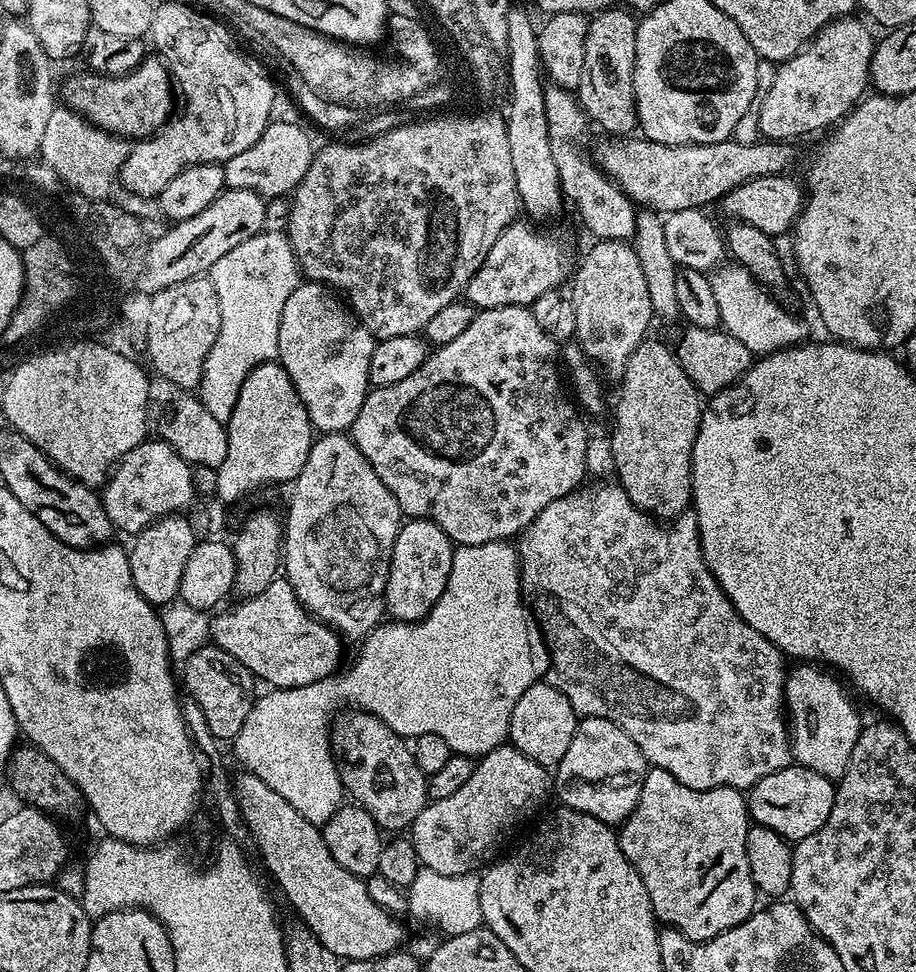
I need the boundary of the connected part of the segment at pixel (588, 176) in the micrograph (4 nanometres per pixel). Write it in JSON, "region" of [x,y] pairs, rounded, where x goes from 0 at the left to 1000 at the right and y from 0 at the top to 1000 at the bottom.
{"region":[[[595,90],[596,127],[602,157],[609,173],[615,201],[629,209],[629,218],[640,238],[651,247],[689,248],[694,241],[694,214],[691,206],[657,176],[645,159],[638,157],[638,139],[644,124],[633,104],[619,91]]]}

